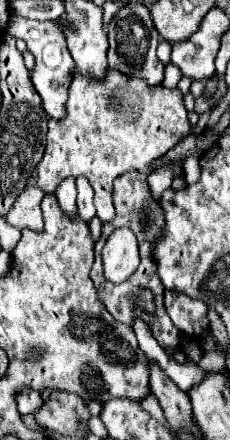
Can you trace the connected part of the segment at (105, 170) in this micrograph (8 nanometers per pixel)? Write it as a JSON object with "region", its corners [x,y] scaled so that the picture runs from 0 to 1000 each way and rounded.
{"region":[[[470,155],[452,177],[391,177],[330,159],[296,209],[287,264],[270,273],[209,273],[200,341],[183,368],[157,382],[165,427],[183,427],[191,436],[235,436],[252,418],[296,400],[374,400],[409,427],[417,491],[452,505],[478,505],[496,495],[487,414],[504,409],[504,400],[565,391],[565,382],[652,395],[652,368],[678,364],[678,355],[704,355],[739,336],[757,336],[757,327],[774,327],[774,318],[791,318],[809,300],[826,300],[826,273],[783,205],[730,205],[704,191],[643,195],[635,182],[557,177],[522,159],[487,155]]]}

